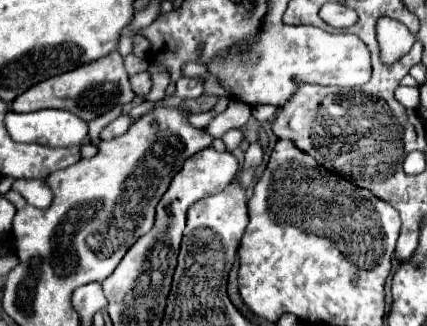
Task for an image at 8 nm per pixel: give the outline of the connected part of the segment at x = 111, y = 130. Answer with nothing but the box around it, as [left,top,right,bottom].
[100,113,132,141]

